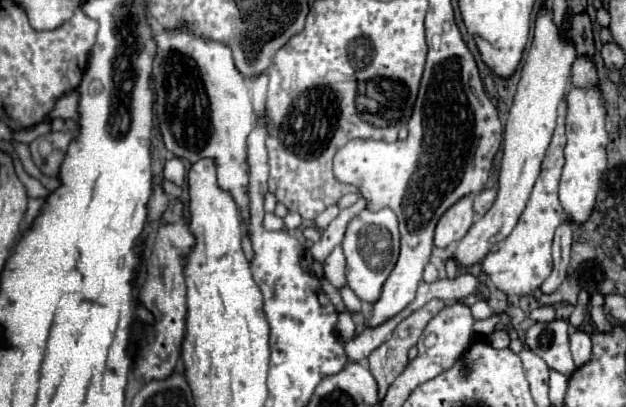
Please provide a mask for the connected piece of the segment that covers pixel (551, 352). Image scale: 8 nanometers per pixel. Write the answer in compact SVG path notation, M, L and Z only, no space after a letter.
M562 319L550 323L534 323L526 331L526 345L542 357L550 369L570 377L576 369L568 347L568 323Z

